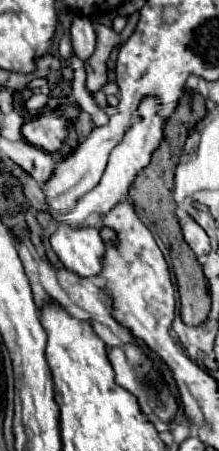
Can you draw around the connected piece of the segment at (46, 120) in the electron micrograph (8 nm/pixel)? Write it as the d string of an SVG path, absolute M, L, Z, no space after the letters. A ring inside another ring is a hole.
M44 113L44 115L30 119L22 127L22 135L34 147L54 153L60 149L60 143L68 135L68 121L62 117L62 113L54 113L54 115Z

